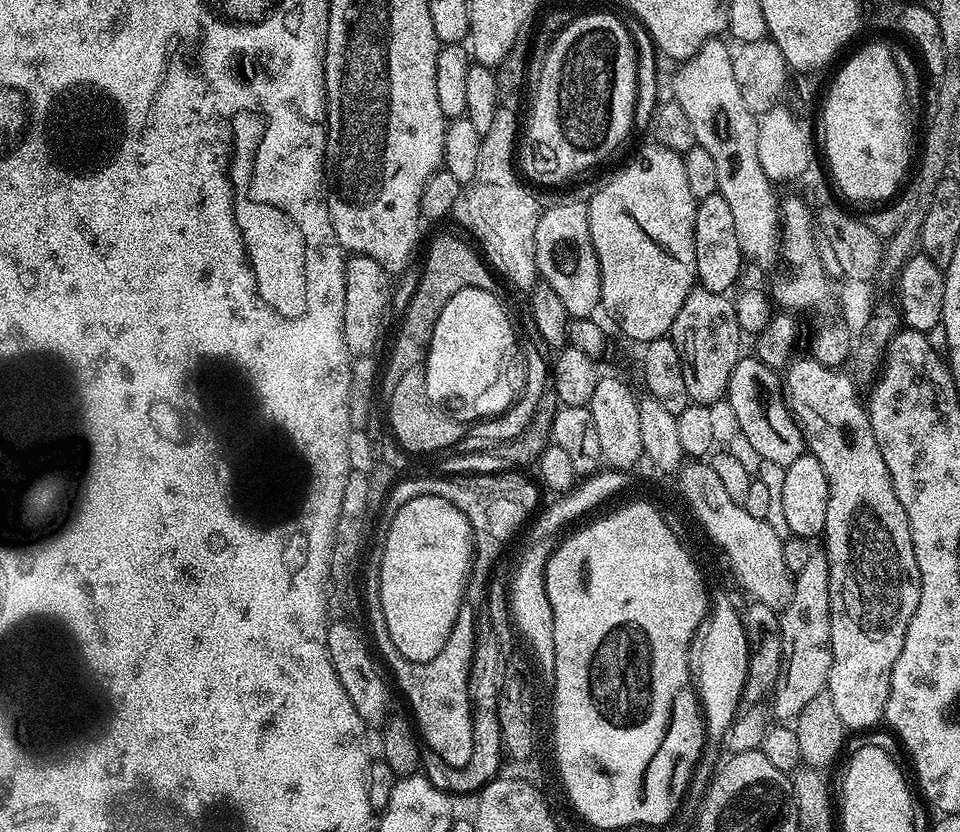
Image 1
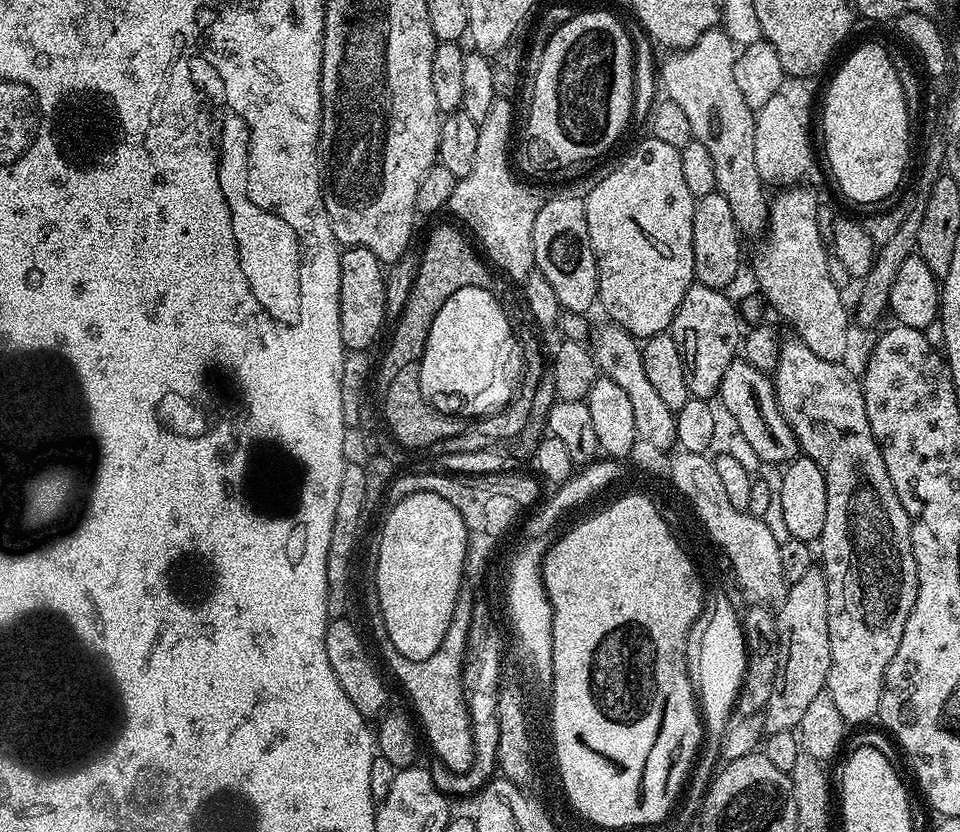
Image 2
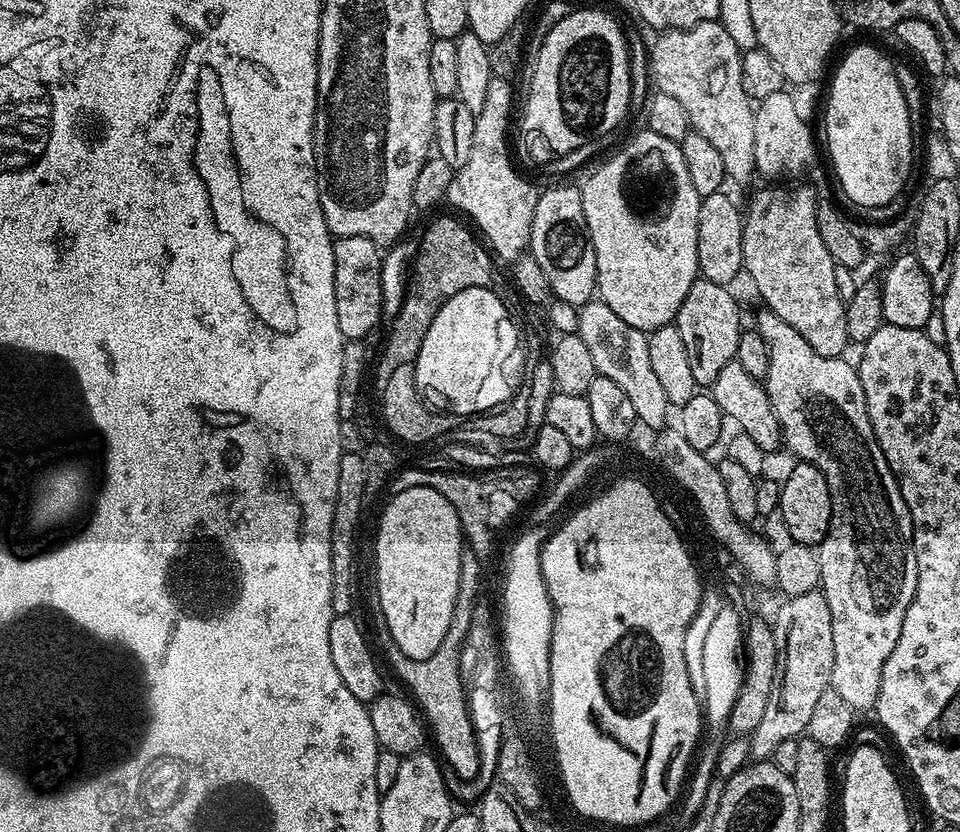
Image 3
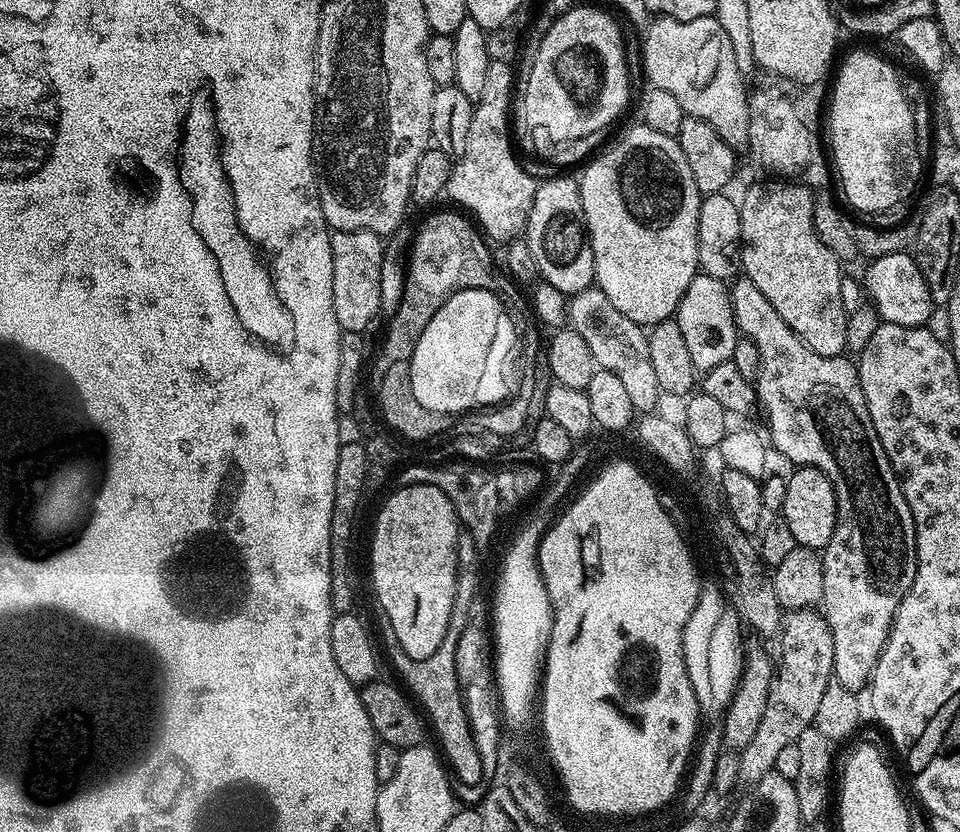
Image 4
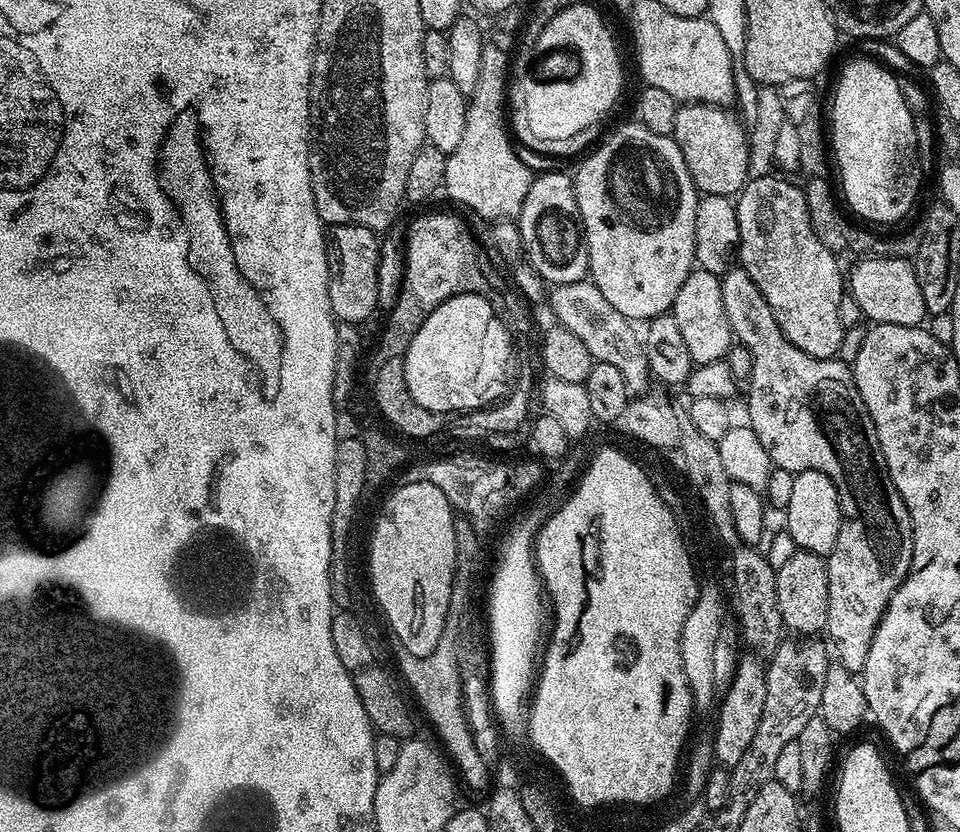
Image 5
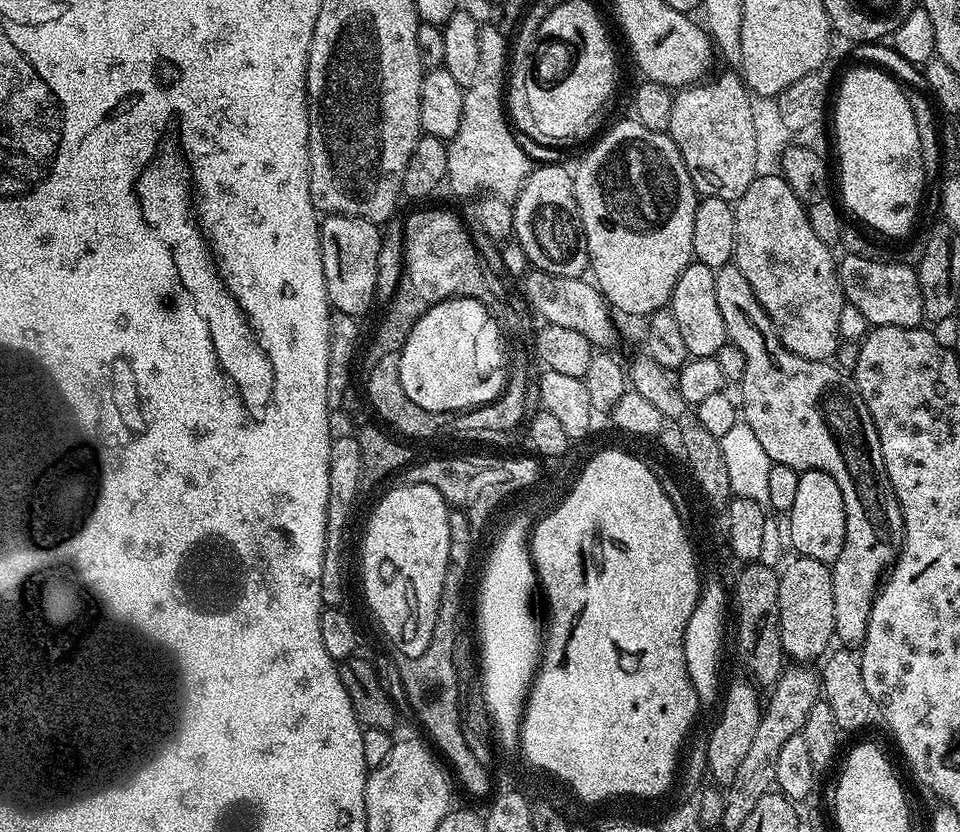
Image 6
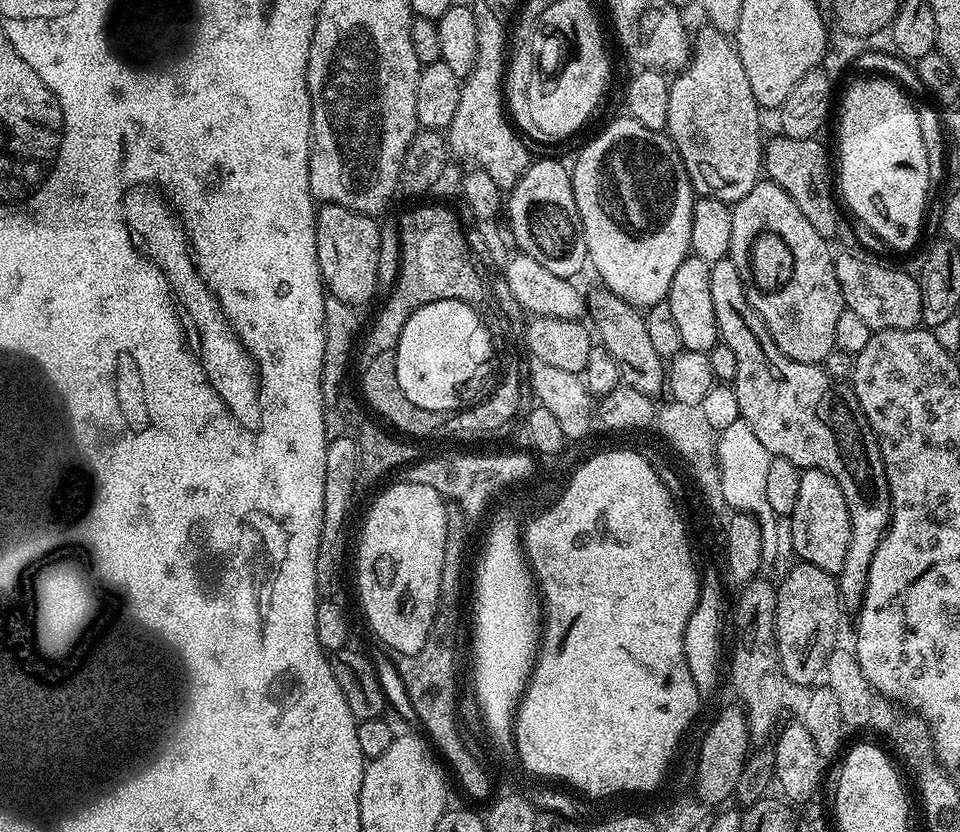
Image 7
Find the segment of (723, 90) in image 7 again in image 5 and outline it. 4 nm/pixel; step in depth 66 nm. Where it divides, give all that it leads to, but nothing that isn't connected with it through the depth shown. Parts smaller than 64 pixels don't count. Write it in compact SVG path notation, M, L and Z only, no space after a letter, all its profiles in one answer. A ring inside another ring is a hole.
M684 104L678 110L678 118L674 118L672 139L676 141L678 150L682 150L682 158L690 170L690 178L696 184L697 193L705 196L735 197L740 189L748 183L749 135L739 119L727 116L727 111L711 104Z

